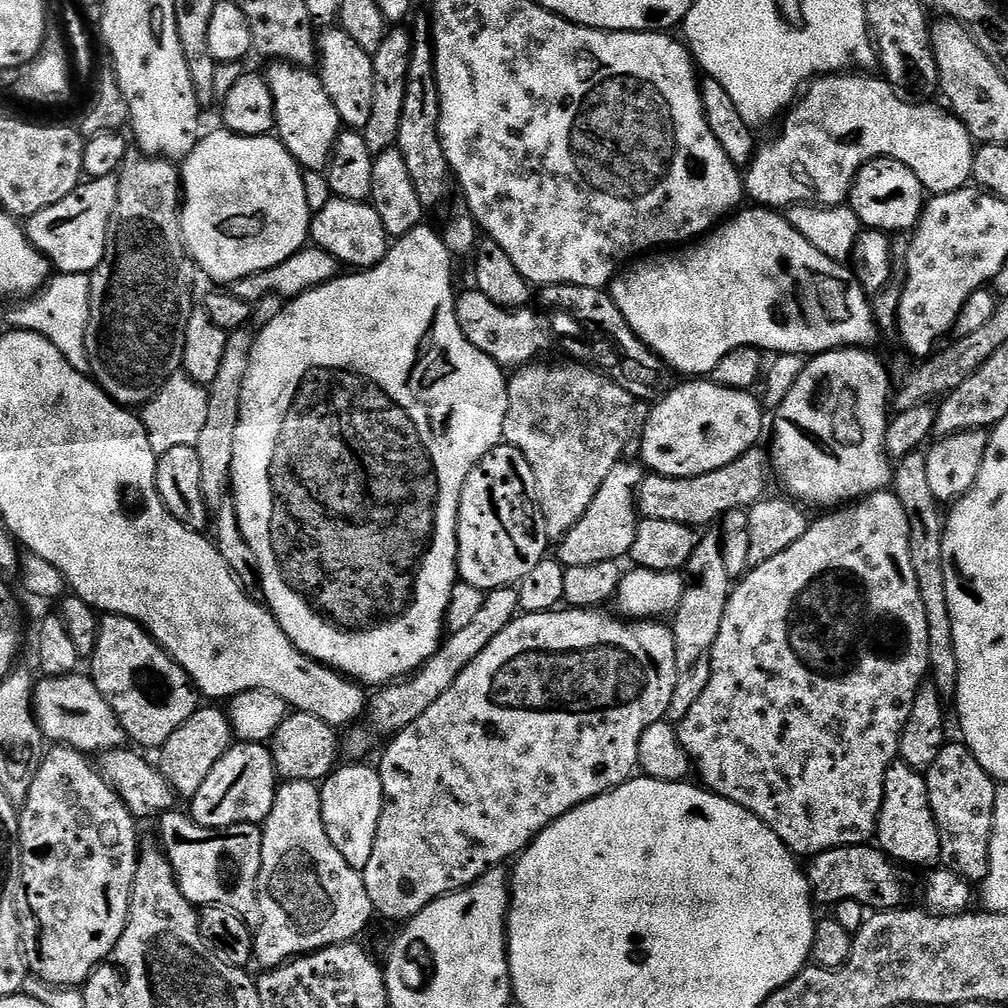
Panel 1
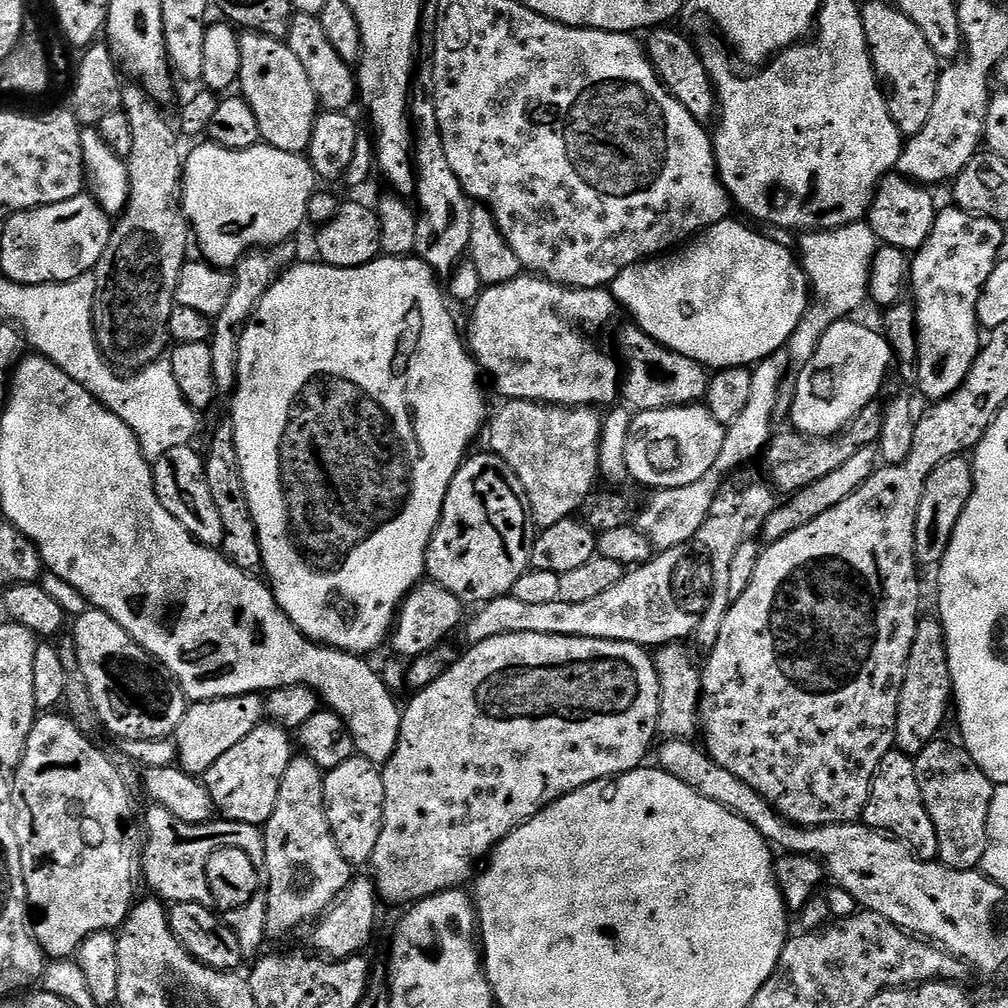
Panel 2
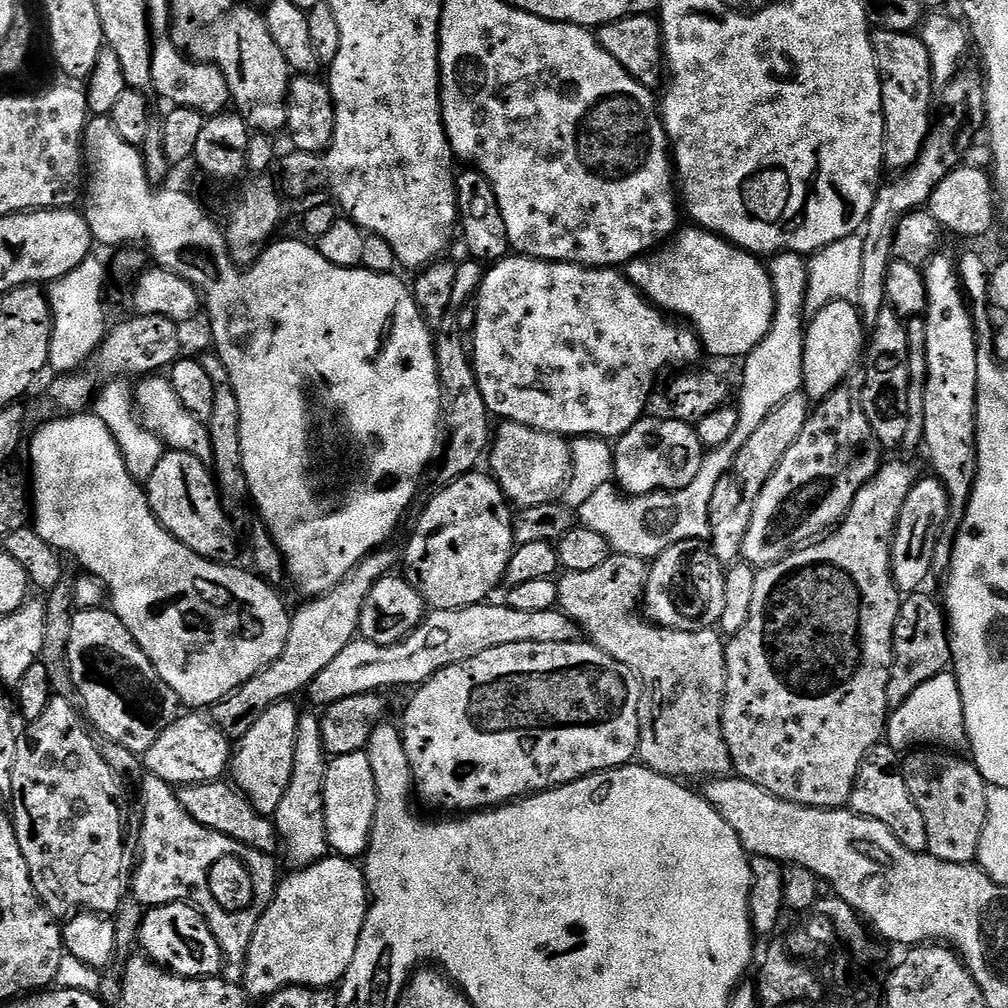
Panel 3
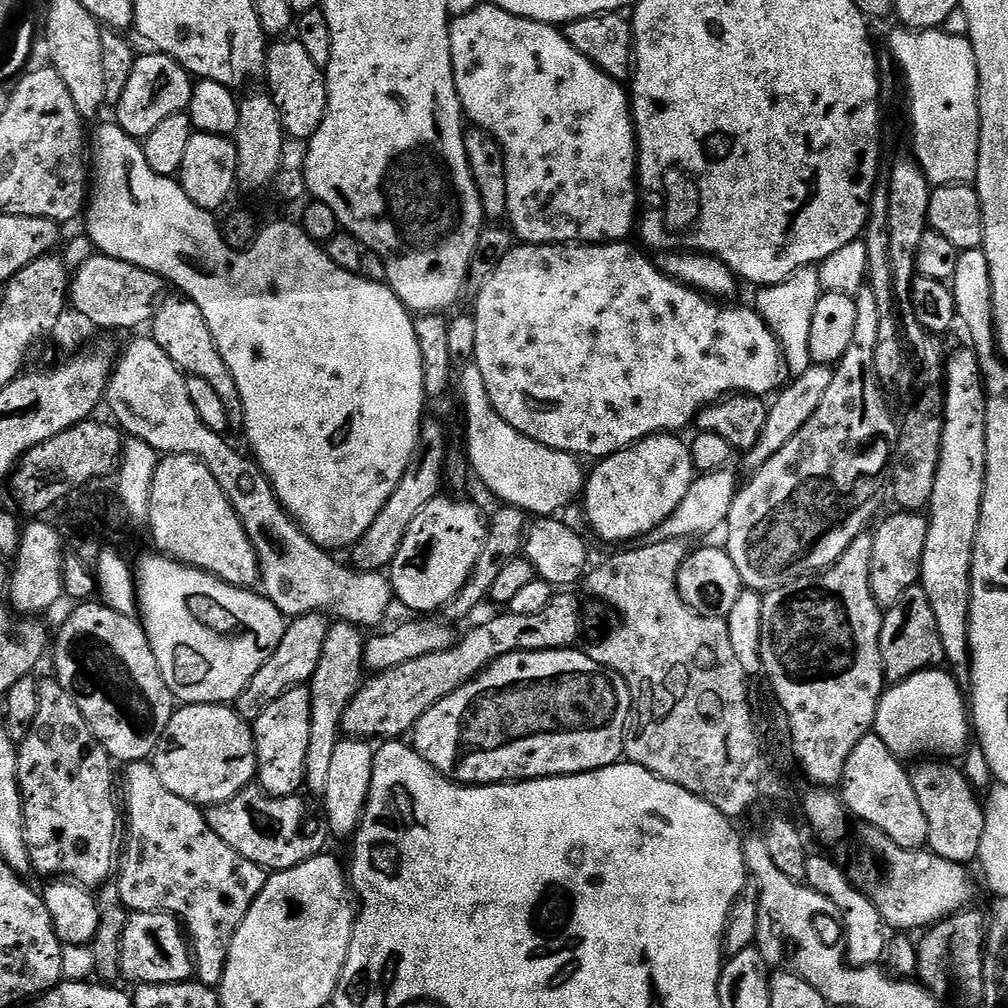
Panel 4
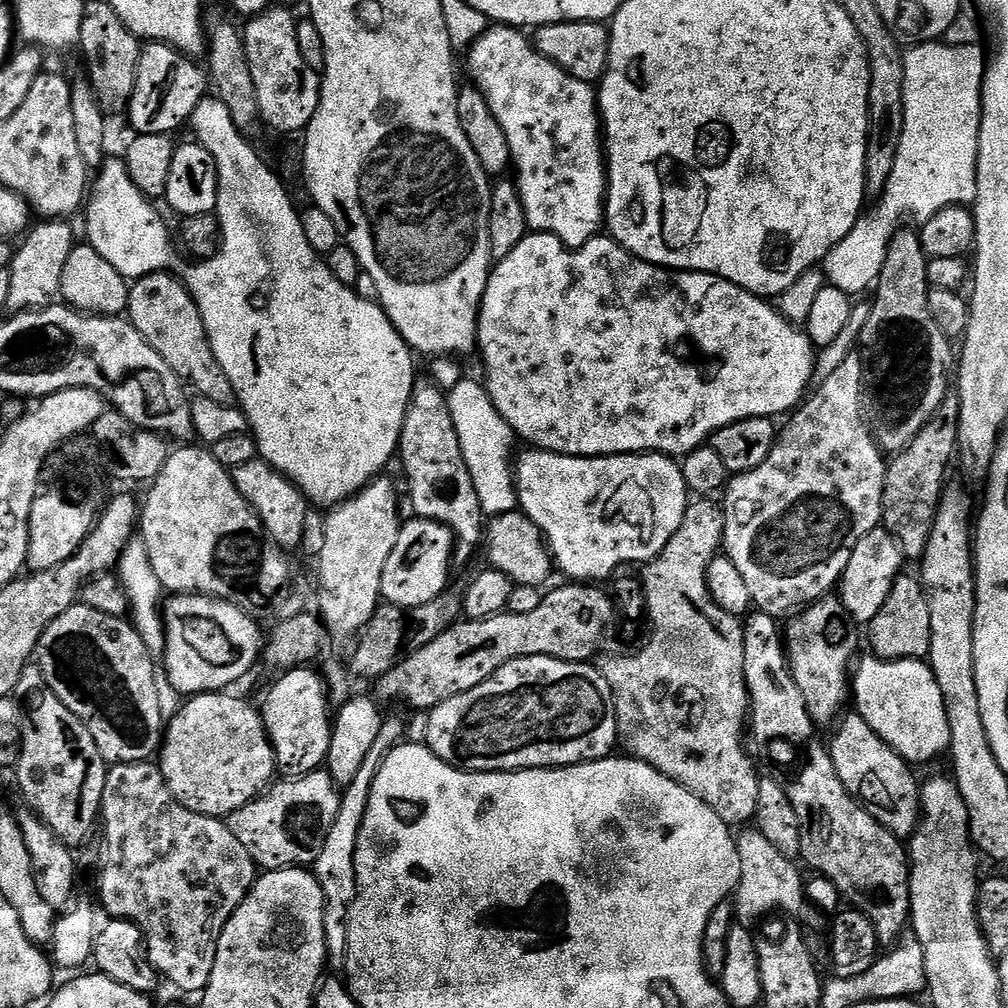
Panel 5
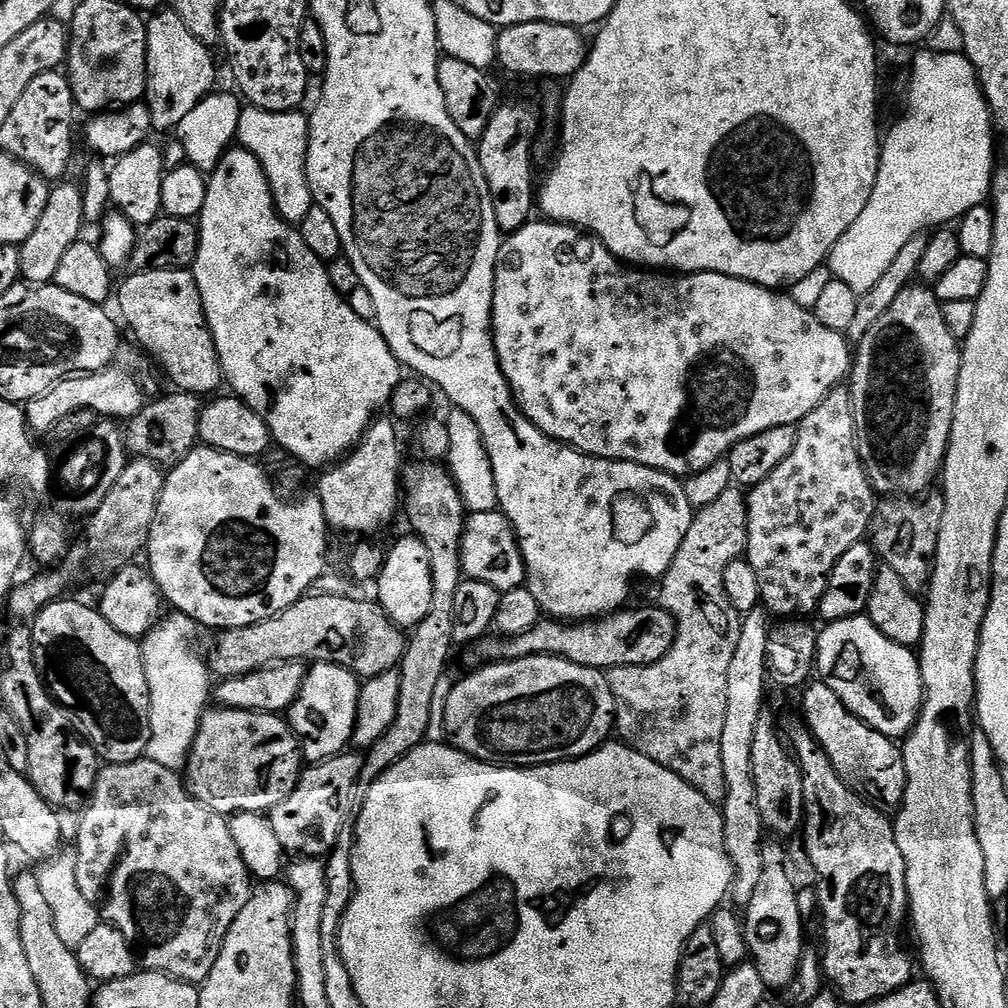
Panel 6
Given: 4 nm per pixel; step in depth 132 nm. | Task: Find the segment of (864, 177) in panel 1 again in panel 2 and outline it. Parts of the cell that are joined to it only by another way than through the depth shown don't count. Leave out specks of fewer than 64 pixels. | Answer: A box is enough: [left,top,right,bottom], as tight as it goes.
[866,174,938,253]

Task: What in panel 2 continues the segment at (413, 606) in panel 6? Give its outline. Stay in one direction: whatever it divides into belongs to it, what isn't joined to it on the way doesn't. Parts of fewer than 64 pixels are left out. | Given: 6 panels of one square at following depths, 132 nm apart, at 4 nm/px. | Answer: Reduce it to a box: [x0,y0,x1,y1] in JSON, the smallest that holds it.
[426,450,537,606]

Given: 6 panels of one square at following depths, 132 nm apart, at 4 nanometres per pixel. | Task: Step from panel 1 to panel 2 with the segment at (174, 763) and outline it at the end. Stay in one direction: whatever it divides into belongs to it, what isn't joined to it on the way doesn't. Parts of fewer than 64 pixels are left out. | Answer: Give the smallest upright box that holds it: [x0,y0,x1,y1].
[174,692,266,778]

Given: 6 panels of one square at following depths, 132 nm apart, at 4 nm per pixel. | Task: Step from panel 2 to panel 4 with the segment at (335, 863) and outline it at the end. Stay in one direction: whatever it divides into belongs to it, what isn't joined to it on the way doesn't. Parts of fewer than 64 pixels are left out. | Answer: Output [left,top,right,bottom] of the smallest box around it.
[304,622,365,790]

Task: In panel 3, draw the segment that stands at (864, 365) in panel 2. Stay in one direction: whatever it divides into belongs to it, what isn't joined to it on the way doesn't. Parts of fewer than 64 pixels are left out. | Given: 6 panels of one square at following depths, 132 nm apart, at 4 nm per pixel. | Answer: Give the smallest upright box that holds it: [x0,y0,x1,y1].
[804,300,866,402]

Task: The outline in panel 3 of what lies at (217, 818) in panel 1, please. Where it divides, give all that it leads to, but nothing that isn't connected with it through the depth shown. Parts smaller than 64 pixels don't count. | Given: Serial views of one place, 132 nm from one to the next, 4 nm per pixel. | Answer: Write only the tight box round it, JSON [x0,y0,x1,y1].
[230,699,301,817]

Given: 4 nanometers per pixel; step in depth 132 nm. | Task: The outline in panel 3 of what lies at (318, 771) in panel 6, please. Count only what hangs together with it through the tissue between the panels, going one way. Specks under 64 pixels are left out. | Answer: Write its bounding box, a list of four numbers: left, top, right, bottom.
[178,779,282,854]

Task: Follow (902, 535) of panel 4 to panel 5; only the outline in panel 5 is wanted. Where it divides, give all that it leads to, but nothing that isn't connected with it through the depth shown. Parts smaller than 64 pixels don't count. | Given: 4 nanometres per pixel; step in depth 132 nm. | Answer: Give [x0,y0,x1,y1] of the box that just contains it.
[838,526,906,626]

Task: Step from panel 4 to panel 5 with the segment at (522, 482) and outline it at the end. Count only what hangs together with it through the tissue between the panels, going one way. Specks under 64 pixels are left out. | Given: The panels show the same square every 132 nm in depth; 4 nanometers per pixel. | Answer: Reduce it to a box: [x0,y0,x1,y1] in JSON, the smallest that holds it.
[446,379,517,517]

